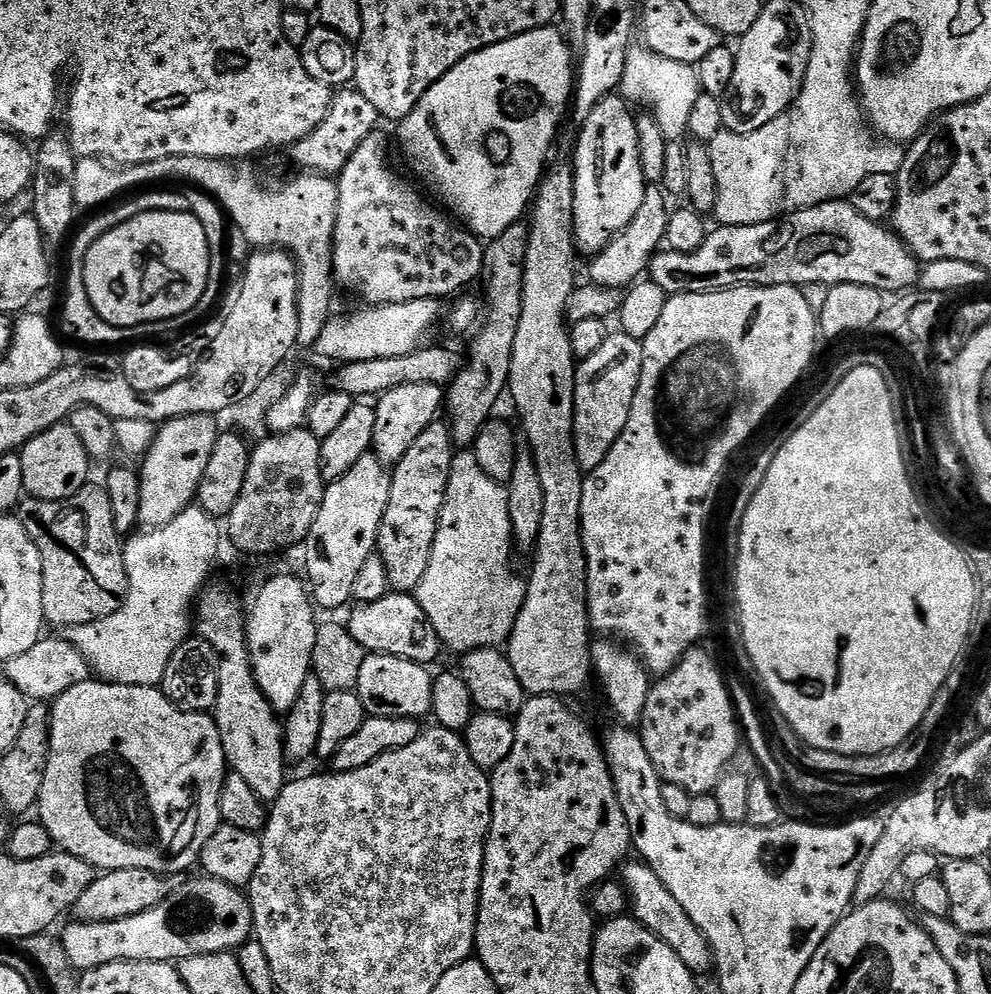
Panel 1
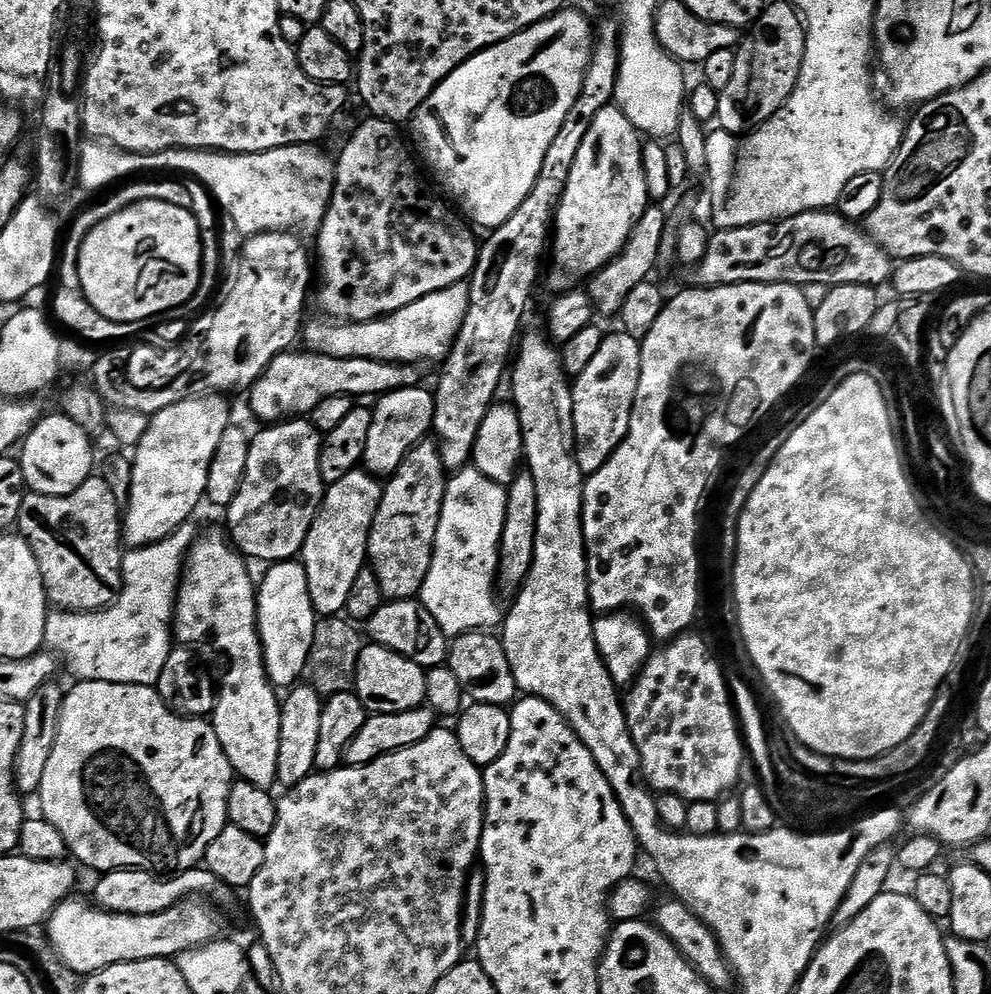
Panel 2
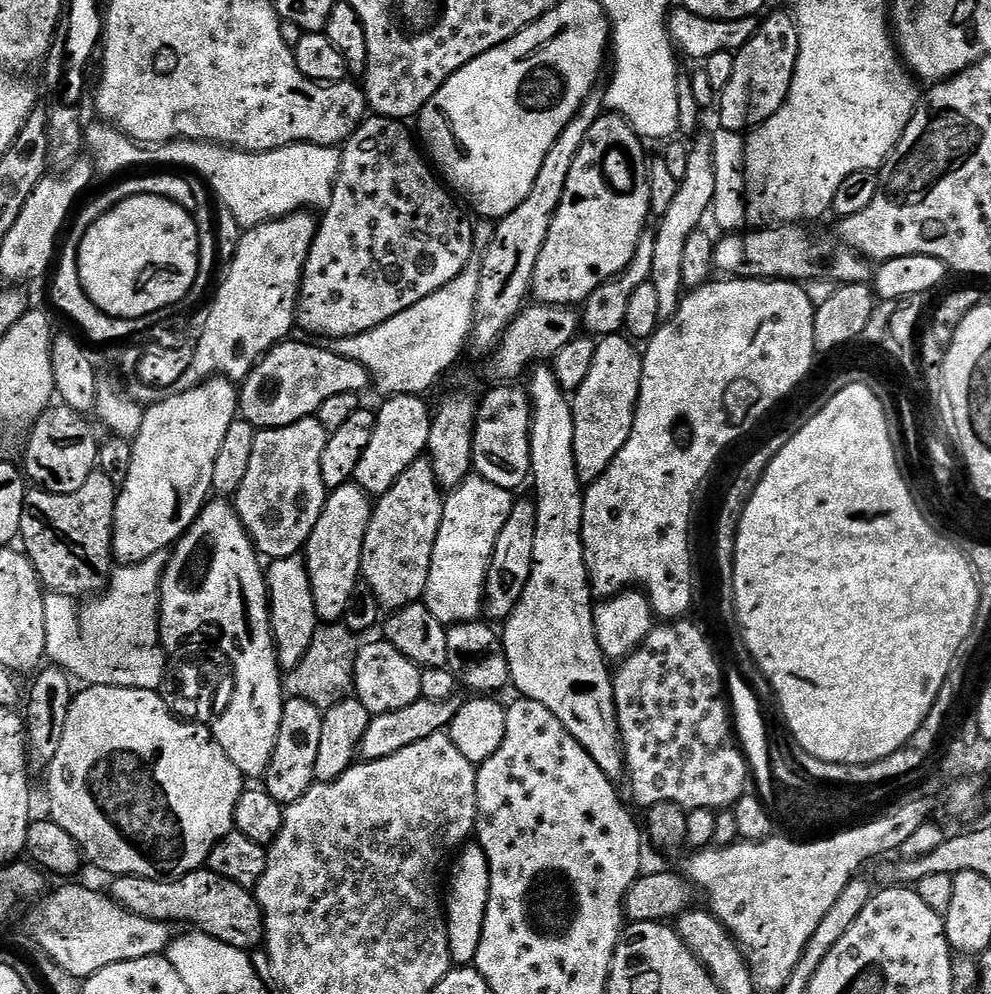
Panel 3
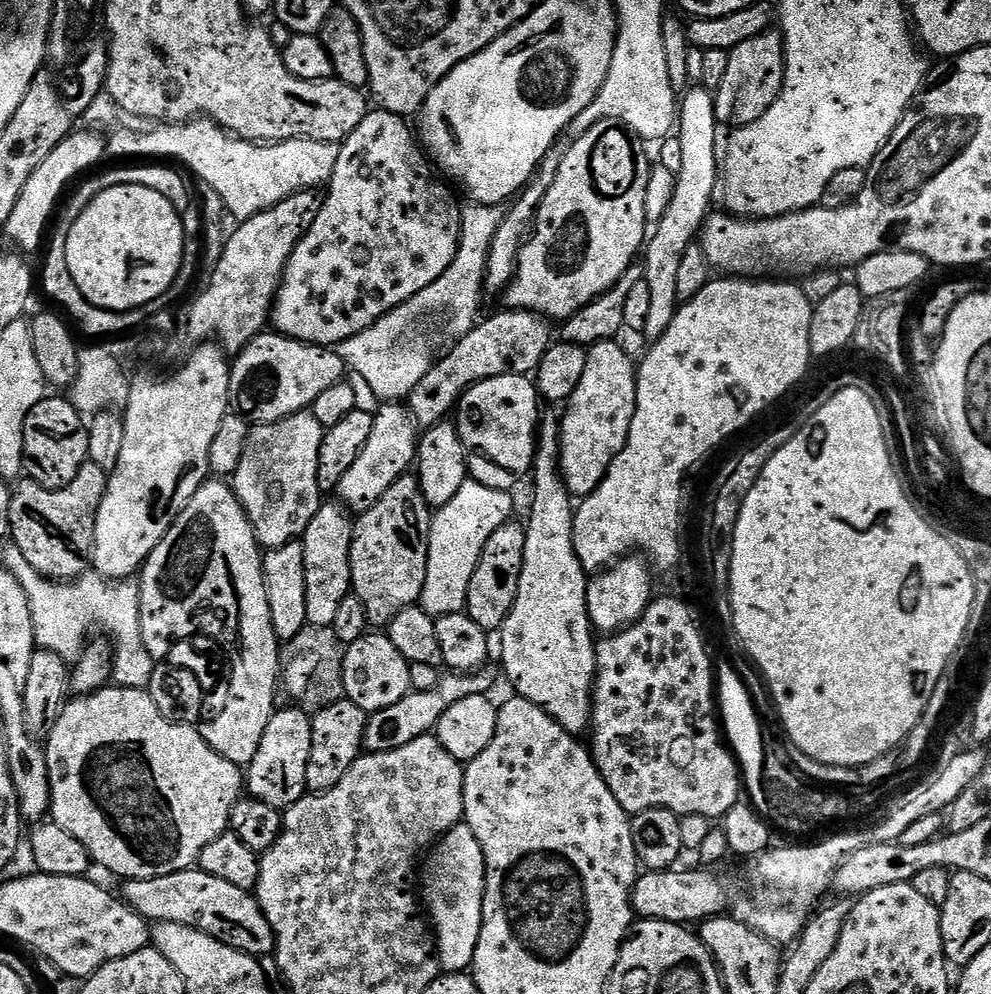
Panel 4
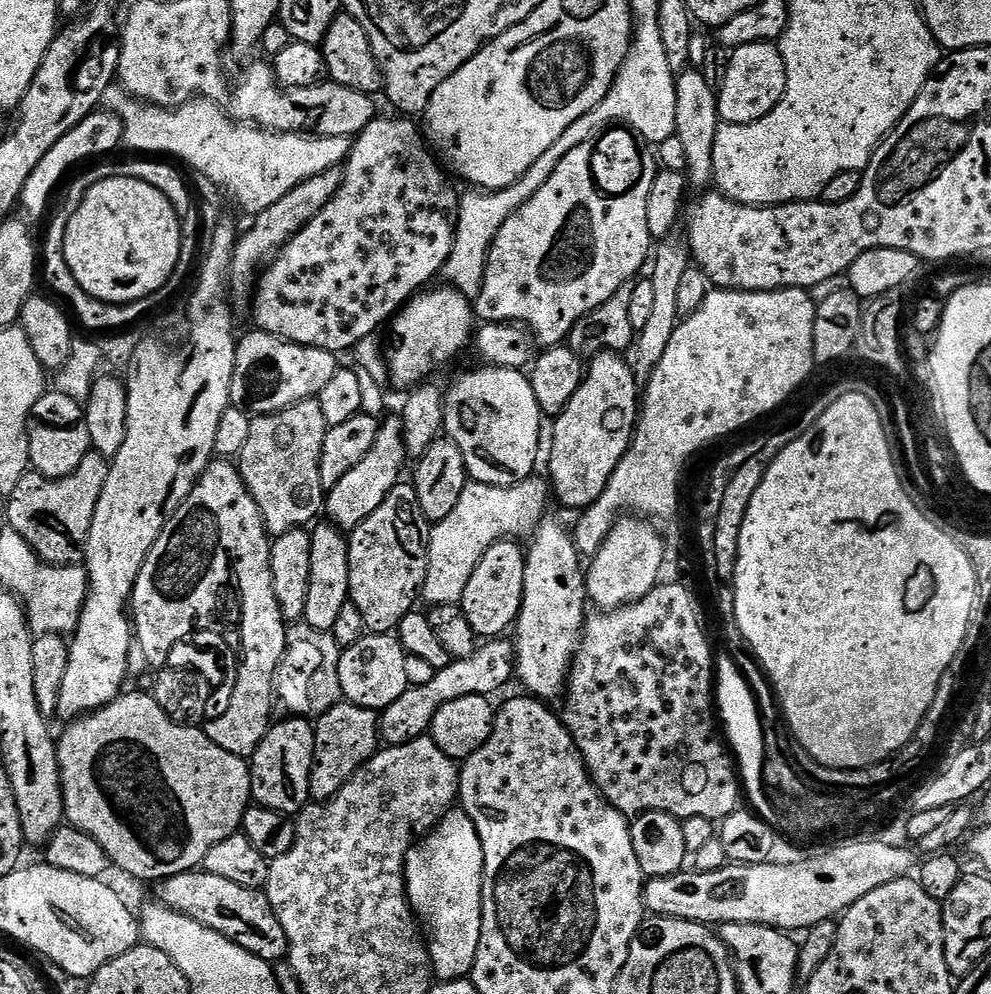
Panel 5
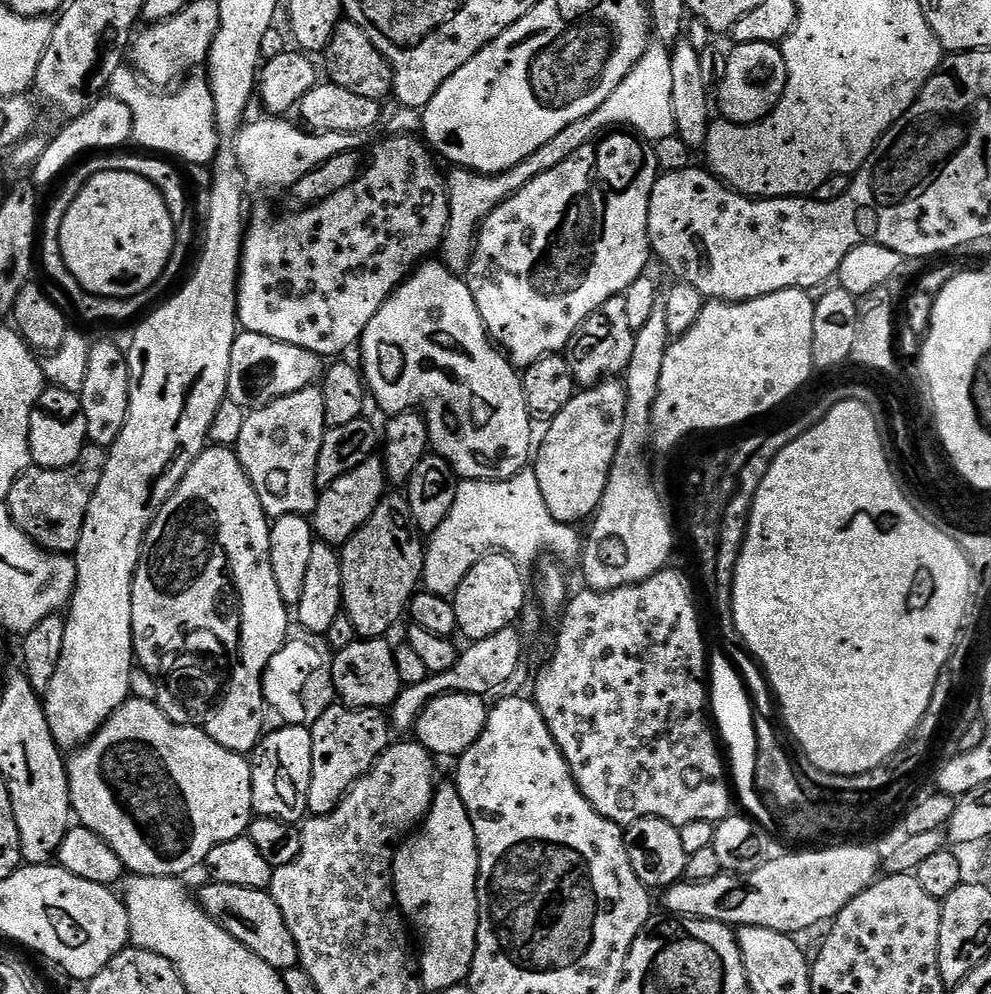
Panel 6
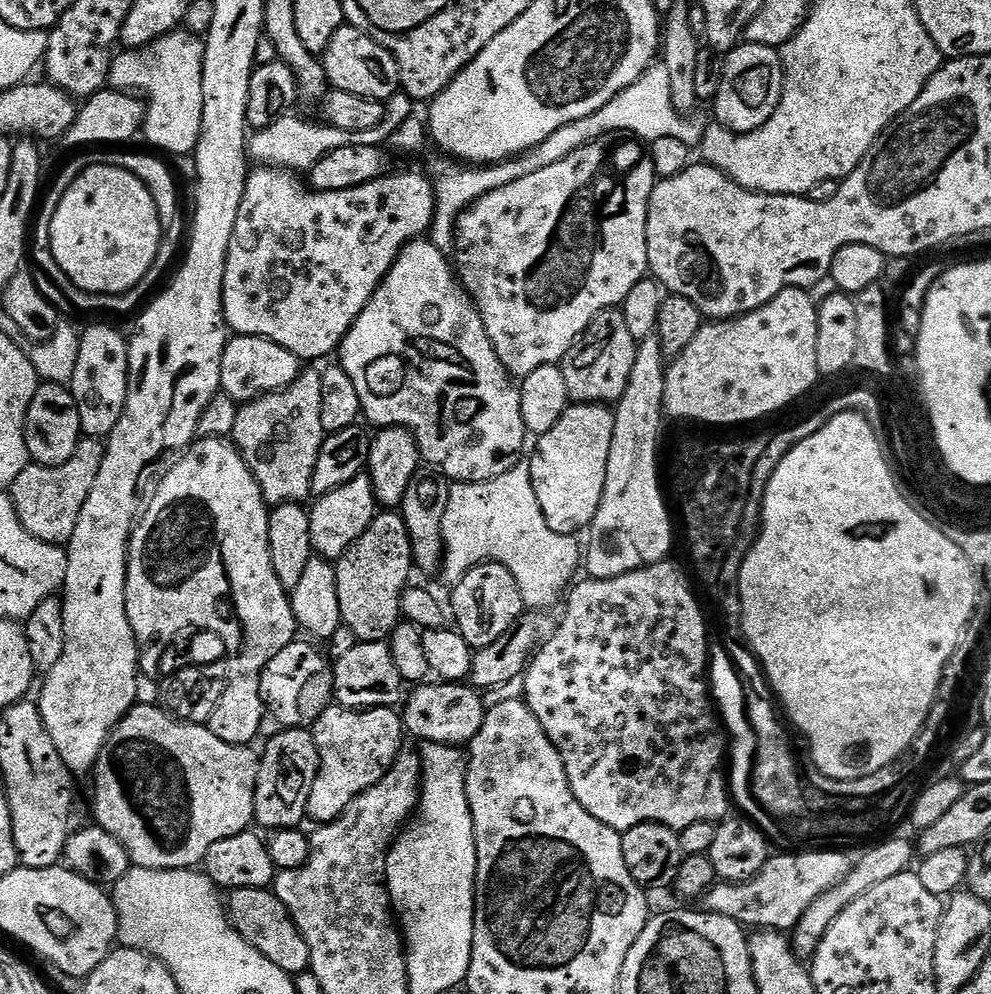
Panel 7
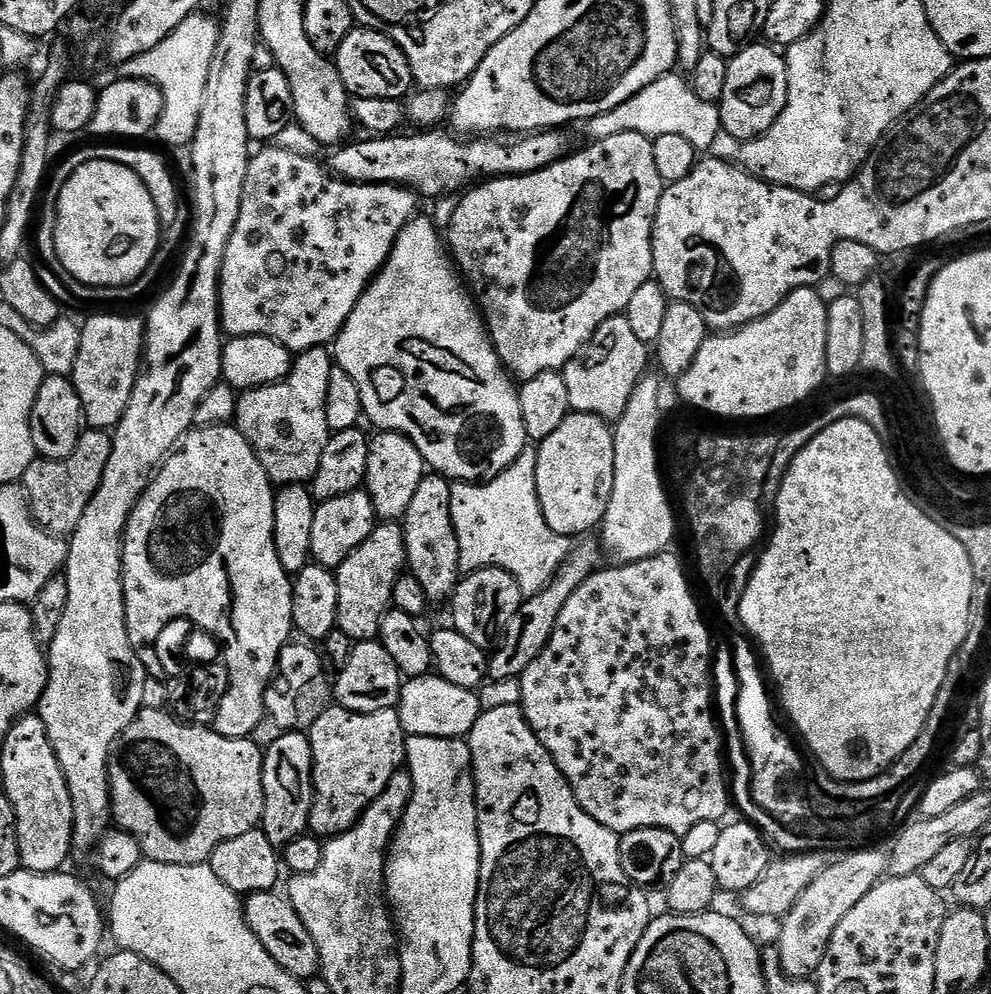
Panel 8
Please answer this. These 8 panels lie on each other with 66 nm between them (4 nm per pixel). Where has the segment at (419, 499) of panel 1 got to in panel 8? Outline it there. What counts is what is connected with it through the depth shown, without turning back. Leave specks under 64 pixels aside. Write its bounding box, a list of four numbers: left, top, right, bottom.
[335,522,408,640]

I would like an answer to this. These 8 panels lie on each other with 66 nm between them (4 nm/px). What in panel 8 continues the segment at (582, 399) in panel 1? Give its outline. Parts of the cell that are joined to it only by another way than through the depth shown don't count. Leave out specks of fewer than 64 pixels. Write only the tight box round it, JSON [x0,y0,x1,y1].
[536,412,614,538]

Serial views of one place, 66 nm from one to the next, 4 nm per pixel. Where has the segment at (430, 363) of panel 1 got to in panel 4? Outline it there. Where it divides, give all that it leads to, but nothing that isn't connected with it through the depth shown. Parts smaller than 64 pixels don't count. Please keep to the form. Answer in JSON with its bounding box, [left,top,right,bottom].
[230,330,346,425]

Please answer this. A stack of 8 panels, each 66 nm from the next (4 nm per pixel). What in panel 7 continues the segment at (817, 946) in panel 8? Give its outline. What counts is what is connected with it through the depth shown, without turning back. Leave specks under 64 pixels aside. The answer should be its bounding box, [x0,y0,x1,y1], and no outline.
[791,840,913,958]

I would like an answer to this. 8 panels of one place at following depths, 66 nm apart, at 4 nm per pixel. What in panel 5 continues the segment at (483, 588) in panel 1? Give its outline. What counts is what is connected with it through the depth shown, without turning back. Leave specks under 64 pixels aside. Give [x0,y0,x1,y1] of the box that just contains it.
[422,478,550,606]

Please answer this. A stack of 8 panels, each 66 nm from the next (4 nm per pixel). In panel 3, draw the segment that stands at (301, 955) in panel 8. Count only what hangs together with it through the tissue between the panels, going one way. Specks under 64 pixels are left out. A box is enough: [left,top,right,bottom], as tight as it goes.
[110,870,264,950]

